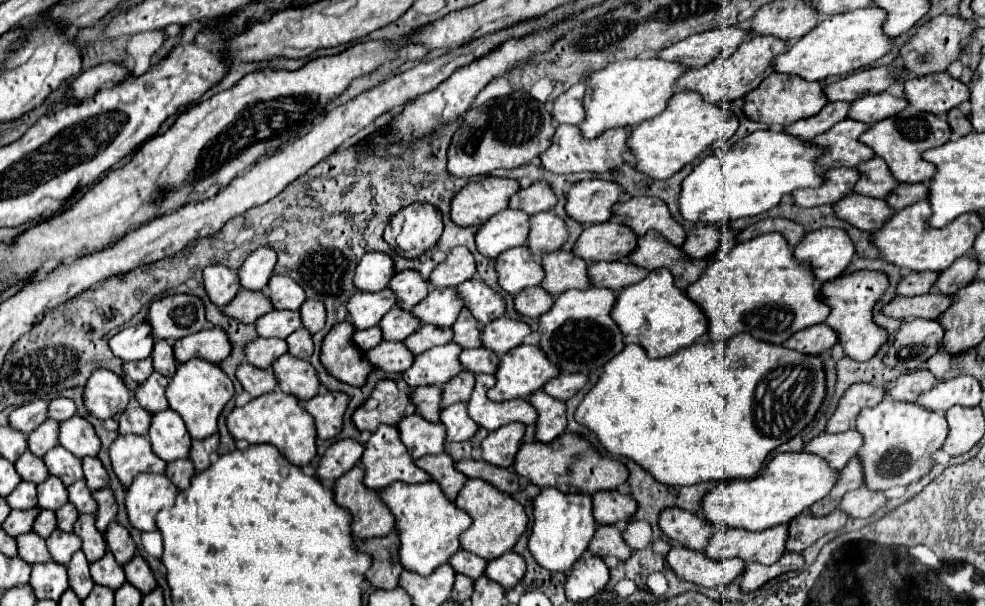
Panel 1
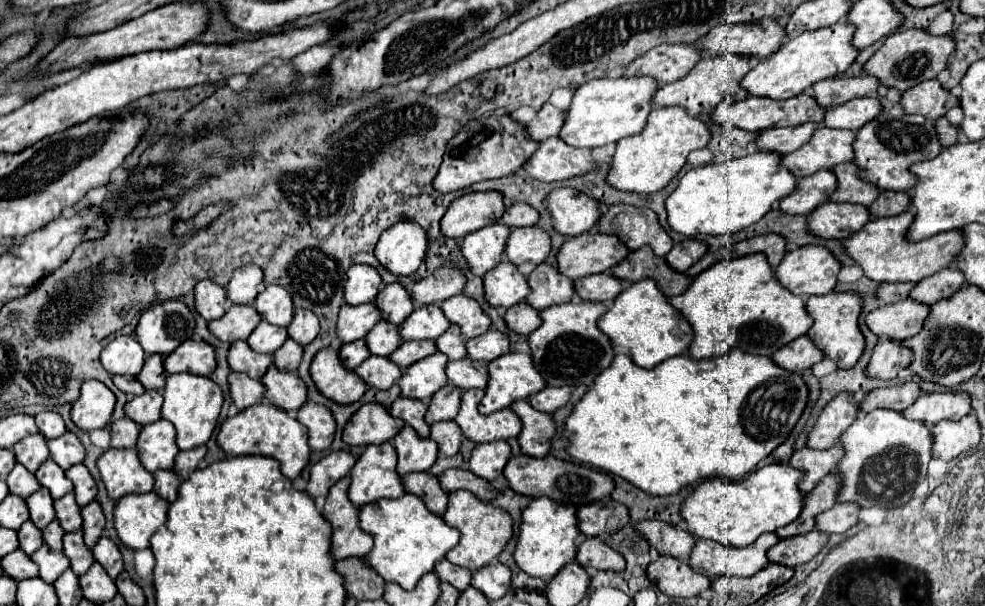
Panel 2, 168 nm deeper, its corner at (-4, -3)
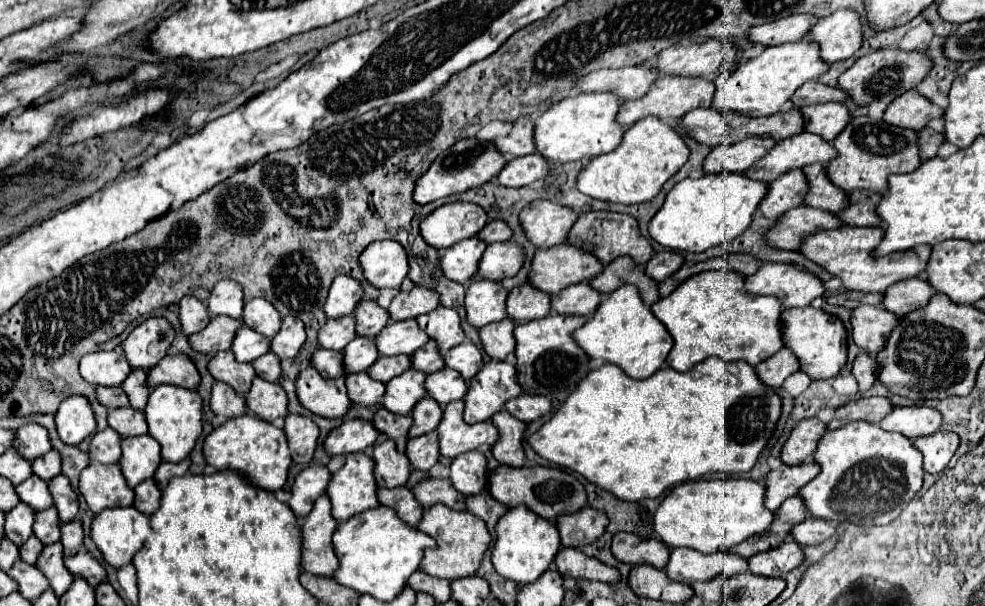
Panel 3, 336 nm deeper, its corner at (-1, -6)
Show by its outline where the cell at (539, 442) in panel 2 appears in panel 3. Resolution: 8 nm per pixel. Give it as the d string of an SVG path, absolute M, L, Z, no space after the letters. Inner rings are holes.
M500 410L494 414L492 422L500 430L500 440L492 448L492 454L500 464L508 466L524 466L526 454L524 454L524 432L526 424L514 416L508 414L508 410Z

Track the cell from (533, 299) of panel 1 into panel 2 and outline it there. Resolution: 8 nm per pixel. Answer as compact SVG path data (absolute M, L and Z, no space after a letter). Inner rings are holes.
M521 301L521 303L513 305L511 309L507 309L503 319L505 319L505 325L517 335L533 333L541 323L539 311L533 311L533 307L529 307L525 301Z

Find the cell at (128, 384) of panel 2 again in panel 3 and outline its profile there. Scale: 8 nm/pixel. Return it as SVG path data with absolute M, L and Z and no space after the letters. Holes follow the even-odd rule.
M98 386L96 394L98 394L98 400L104 406L108 406L110 410L112 408L122 408L122 406L130 404L128 398L126 398L126 392L120 386Z

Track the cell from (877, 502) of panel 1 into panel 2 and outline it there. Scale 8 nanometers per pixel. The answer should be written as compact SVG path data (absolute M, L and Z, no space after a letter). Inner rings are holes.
M837 503L829 511L817 515L815 529L821 533L845 533L857 523L859 507L855 503Z

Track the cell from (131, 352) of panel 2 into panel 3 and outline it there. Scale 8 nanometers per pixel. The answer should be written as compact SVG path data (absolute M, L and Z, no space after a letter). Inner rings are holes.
M122 350L92 352L80 360L80 374L98 386L120 386L130 374L130 364Z

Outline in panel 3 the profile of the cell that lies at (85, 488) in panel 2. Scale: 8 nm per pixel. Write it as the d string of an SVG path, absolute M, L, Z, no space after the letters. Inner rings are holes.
M64 474L56 476L56 478L50 480L50 490L54 494L54 506L58 508L58 514L60 514L62 522L74 520L78 516L80 502L78 502L78 494L72 488L70 480Z

